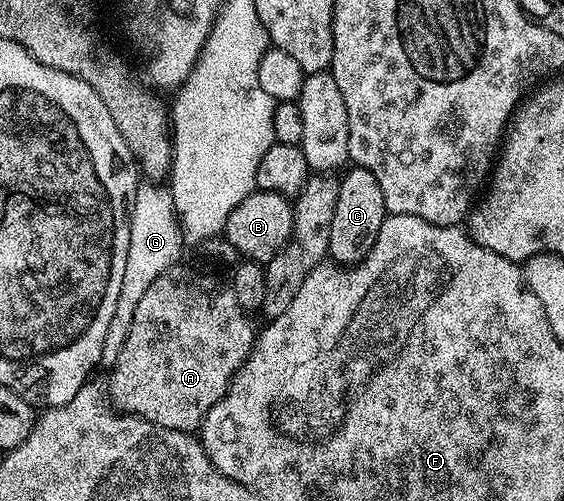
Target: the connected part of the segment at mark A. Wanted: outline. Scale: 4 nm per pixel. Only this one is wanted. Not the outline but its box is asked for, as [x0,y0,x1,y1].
[110,262,258,434]

